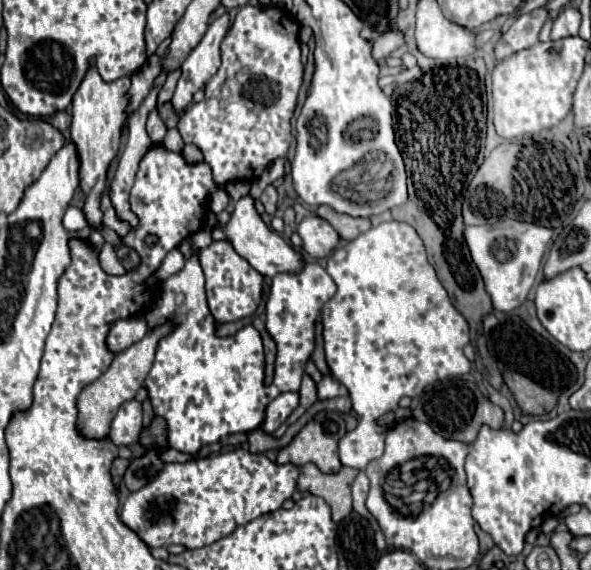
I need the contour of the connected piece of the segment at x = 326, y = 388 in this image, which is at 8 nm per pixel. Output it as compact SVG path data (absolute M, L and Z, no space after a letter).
M324 376L320 386L318 386L318 398L334 398L334 396L342 396L346 394L346 388L336 382L332 376Z

